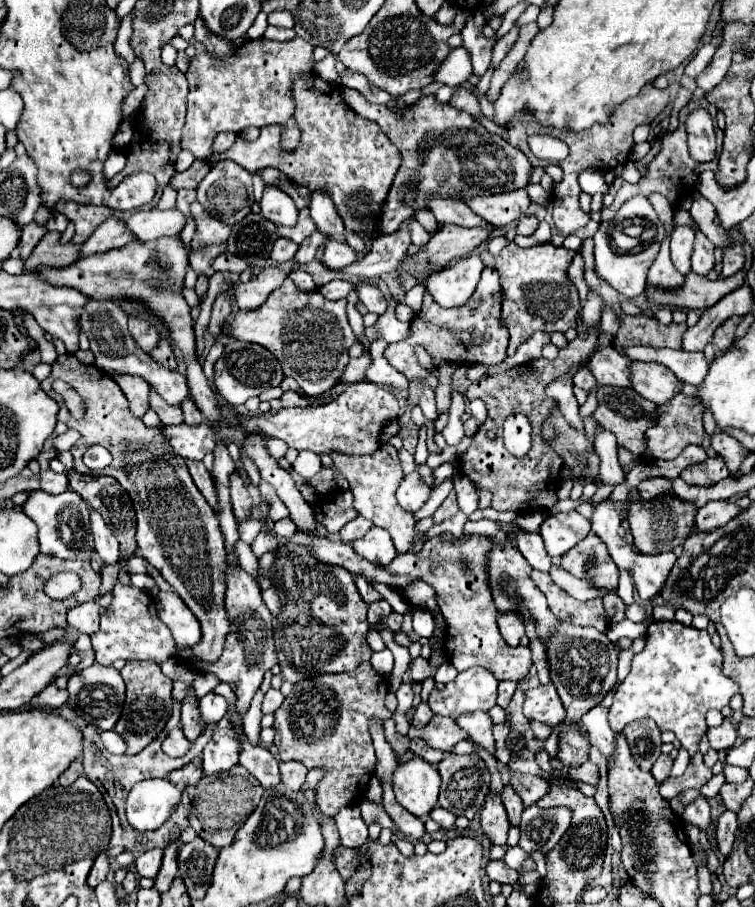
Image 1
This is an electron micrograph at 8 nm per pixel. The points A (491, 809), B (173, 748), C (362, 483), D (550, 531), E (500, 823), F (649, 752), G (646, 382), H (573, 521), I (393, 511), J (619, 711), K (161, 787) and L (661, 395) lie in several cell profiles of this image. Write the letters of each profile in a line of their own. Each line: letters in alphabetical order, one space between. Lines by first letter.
A E
B
C I
D H
F
G L
J
K

